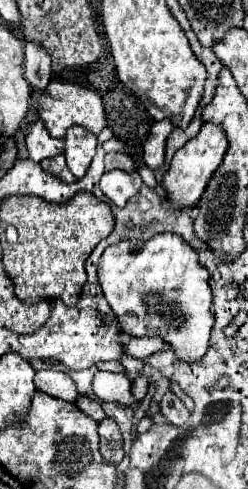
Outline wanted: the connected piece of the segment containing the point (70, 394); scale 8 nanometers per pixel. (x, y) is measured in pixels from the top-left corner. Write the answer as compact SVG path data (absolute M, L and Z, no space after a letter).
M39 370L33 378L35 382L35 388L39 392L45 392L49 396L55 396L55 398L61 398L61 400L67 400L67 402L75 402L77 398L77 390L75 390L75 384L73 380L58 370Z

